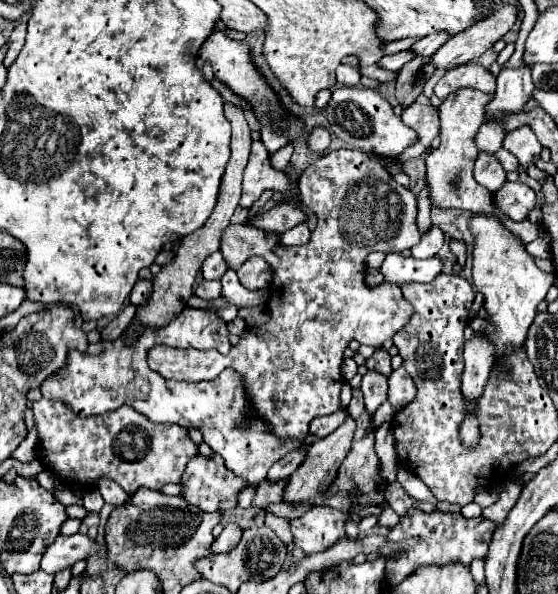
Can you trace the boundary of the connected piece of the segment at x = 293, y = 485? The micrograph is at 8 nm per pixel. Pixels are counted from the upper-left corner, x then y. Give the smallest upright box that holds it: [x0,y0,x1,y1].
[284,419,358,513]

